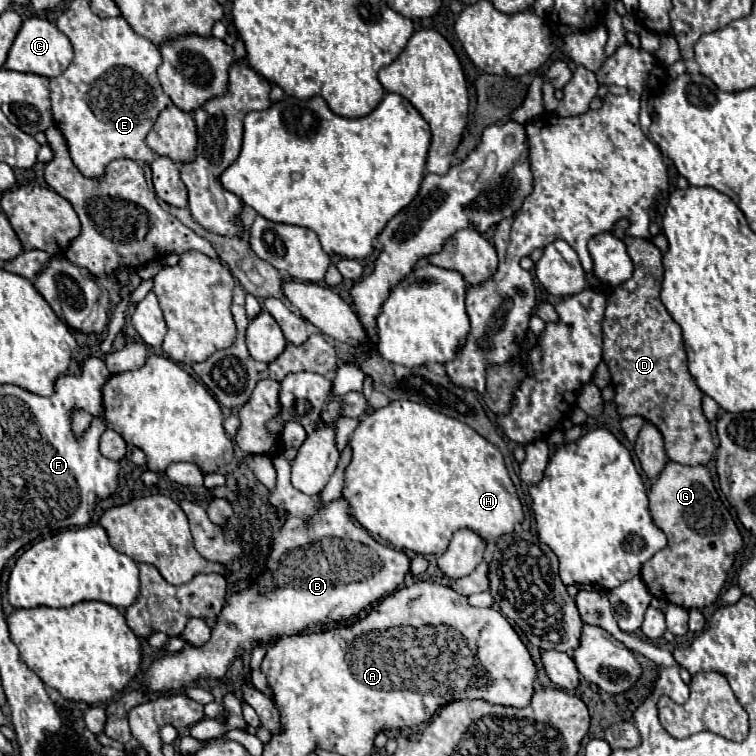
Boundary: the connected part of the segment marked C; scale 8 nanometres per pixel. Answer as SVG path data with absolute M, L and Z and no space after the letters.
M33 16L23 22L23 26L9 50L9 56L5 60L5 68L15 70L15 72L39 74L45 78L55 78L71 64L71 58L73 58L73 48L71 48L69 38L63 32L59 32L59 28L53 22Z

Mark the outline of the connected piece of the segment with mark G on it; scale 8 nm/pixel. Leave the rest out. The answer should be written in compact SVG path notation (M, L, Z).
M667 462L665 470L659 474L657 482L649 490L649 510L651 510L653 522L669 538L667 548L659 550L641 568L641 578L647 584L649 592L657 600L667 600L669 604L677 604L685 610L711 606L721 594L727 572L735 562L735 552L743 546L743 538L741 538L729 510L723 506L715 486L713 486L707 466L685 466L685 464L677 464L677 462Z

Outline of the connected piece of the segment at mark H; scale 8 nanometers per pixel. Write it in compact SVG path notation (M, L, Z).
M397 400L375 410L371 416L361 418L351 436L351 448L353 460L345 472L343 496L349 500L359 524L373 536L393 544L397 550L409 550L421 556L441 556L453 532L461 528L473 530L485 544L495 544L499 536L511 534L515 524L525 520L503 454L467 424L439 414L429 406Z

